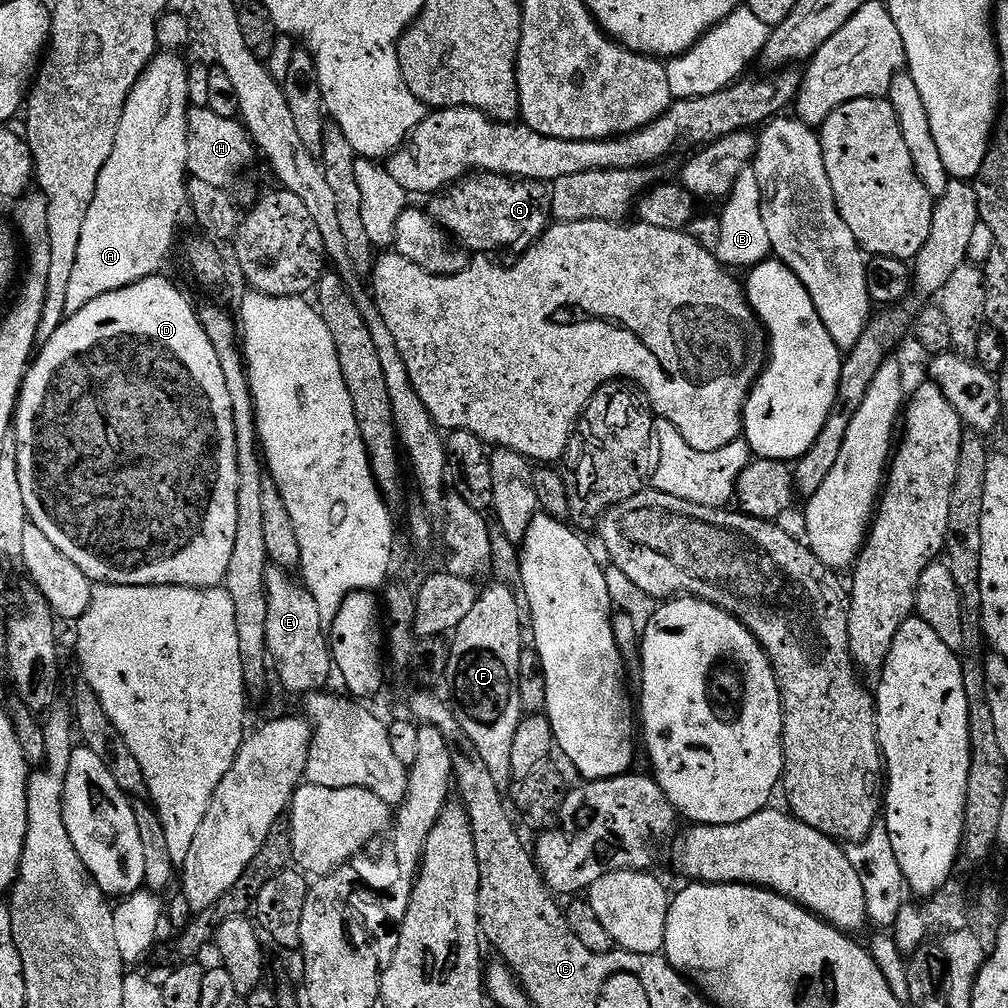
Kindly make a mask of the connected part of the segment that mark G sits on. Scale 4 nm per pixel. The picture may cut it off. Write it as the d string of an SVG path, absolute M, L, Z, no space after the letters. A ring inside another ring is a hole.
M477 172L435 193L430 203L430 215L449 236L476 254L523 254L550 227L550 192L538 180L517 180L511 176L499 176L496 172Z

